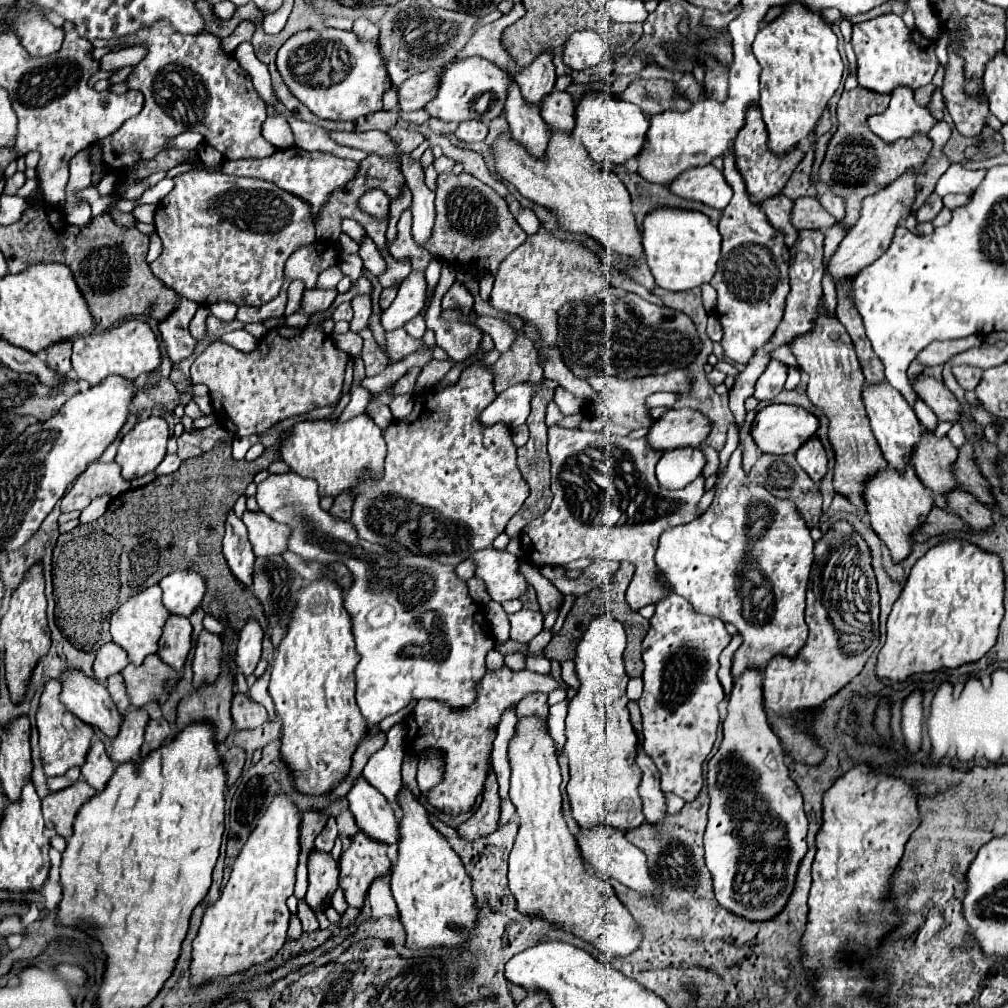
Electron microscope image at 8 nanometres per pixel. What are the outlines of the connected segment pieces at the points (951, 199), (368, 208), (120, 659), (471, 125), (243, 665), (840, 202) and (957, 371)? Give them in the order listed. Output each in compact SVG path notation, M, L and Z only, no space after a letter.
M949 194L943 198L943 204L949 208L949 210L955 210L959 206L965 206L967 202L971 200L971 196L965 196L965 194Z
M371 190L361 198L361 208L367 214L373 214L373 218L385 218L389 210L389 196L381 190Z
M113 642L101 646L101 650L97 652L95 664L93 664L93 672L95 672L95 680L105 682L109 676L121 672L125 666L129 664L129 658L125 654L125 650Z
M467 120L467 122L461 122L455 136L463 142L481 142L485 140L487 136L487 124L479 122L479 120Z
M249 620L245 624L245 628L241 630L241 634L239 634L237 652L235 652L235 664L237 664L237 668L245 676L253 674L255 666L259 664L259 658L261 658L261 640L263 640L261 626L255 620Z
M827 190L827 192L819 198L819 202L821 202L821 206L823 206L831 216L835 216L835 220L843 220L843 216L845 216L845 200L843 200L841 196L833 194L833 190Z
M953 366L953 376L957 378L959 386L963 390L975 390L975 386L981 380L983 370L975 368L975 366Z

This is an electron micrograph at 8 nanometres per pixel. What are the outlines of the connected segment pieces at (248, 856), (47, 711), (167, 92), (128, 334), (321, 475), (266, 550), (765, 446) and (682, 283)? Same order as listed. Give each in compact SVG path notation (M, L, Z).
M279 794L249 836L247 844L241 848L221 898L205 910L203 924L193 940L189 966L189 982L193 988L245 972L253 964L263 964L285 944L291 918L287 898L293 894L299 858L299 822L301 816L293 802Z
M49 680L45 684L43 694L41 694L41 704L39 704L39 712L37 712L39 746L41 746L41 758L43 758L43 768L45 768L47 778L49 776L61 776L73 766L83 766L85 756L91 748L91 736L93 736L91 726L87 726L79 718L75 718L75 728L73 730L67 730L63 726L67 710L65 710L65 706L61 706L59 694L61 694L61 680Z
M167 20L155 22L148 30L124 39L93 40L93 48L126 43L128 47L139 42L149 44L149 52L135 72L127 78L129 88L141 90L145 96L145 108L139 116L127 120L111 136L99 140L95 146L101 152L101 162L117 176L113 188L113 200L121 200L129 184L141 182L127 172L141 160L153 160L167 148L167 138L175 138L183 132L199 132L209 146L219 150L227 160L241 158L267 158L277 150L261 136L261 124L267 118L267 104L253 88L251 76L239 66L233 54L219 54L219 38L205 32L199 36L181 34L173 30Z
M127 320L121 326L115 326L105 332L93 332L73 340L73 370L79 380L85 380L89 386L97 386L111 374L135 380L141 374L153 372L161 364L161 346L157 336L143 320Z
M359 414L355 416L353 420L345 422L345 424L339 424L337 420L329 422L329 420L317 420L317 422L299 422L293 426L293 434L287 438L287 440L279 440L279 434L281 432L271 432L263 438L259 436L245 436L245 438L235 438L233 442L233 460L241 460L245 458L245 452L255 444L255 442L261 442L265 448L269 446L275 446L277 442L281 442L281 456L283 460L291 466L291 470L303 478L313 478L317 484L319 484L319 496L339 496L343 492L349 492L353 496L359 494L359 484L363 482L363 478L369 474L373 480L375 478L381 478L383 476L383 460L385 460L385 454L387 454L387 448L385 448L385 440L383 440L383 430L365 414Z
M245 512L243 522L249 530L249 540L253 542L255 556L275 556L287 550L287 540L291 536L289 526L273 522L263 512Z
M767 404L753 424L753 440L767 454L795 454L819 428L817 416L801 406Z
M657 208L643 222L643 250L655 284L671 292L685 292L713 278L721 254L721 234L701 212Z

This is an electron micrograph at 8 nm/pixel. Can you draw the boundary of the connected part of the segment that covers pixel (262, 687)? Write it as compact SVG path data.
M267 670L265 676L261 676L261 678L249 688L249 694L251 694L251 698L253 698L255 702L259 702L261 706L265 706L265 710L267 710L267 714L269 714L269 720L275 720L275 708L273 708L271 696L269 696L269 692L267 692L267 684L269 684L269 670Z

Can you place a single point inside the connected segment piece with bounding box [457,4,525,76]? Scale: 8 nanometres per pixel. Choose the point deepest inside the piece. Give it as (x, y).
(486, 42)

